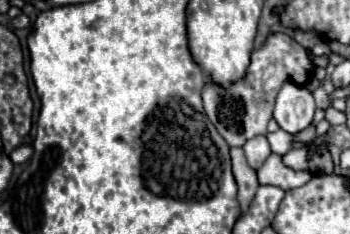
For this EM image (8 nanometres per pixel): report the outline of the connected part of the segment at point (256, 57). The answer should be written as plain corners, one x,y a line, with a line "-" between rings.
277,31
277,33
271,33
263,41
263,45
251,53
251,63
243,79
231,83
229,87
221,87
213,81
205,83
203,87
205,113
229,147
243,147
255,135
267,133
267,123
273,117
273,103
275,103
279,89
289,81
301,87
311,81
311,75
315,69
311,53
317,57
329,53
327,41
319,41
313,47
313,51
309,51
301,47
291,35

